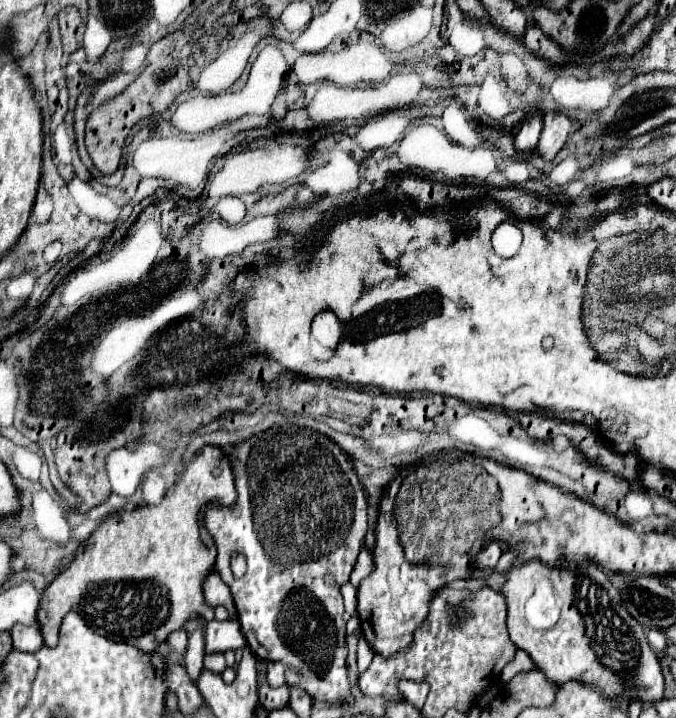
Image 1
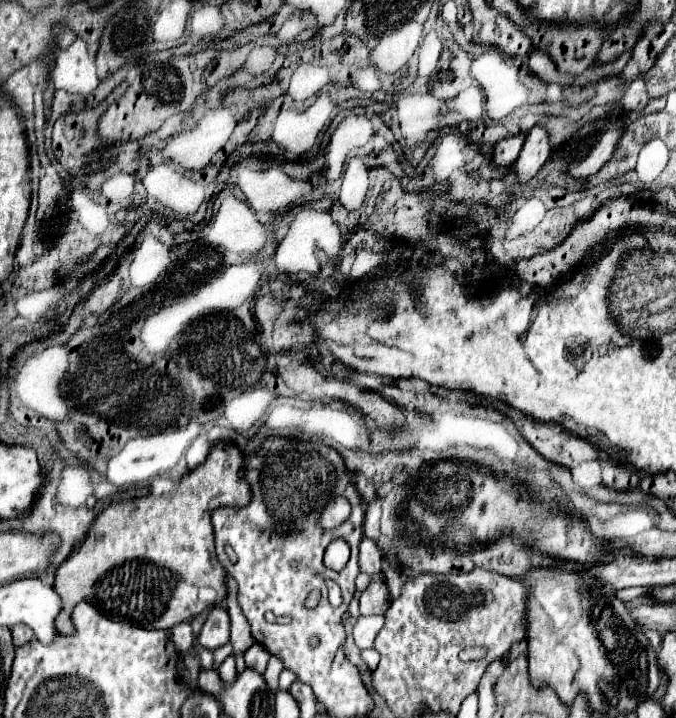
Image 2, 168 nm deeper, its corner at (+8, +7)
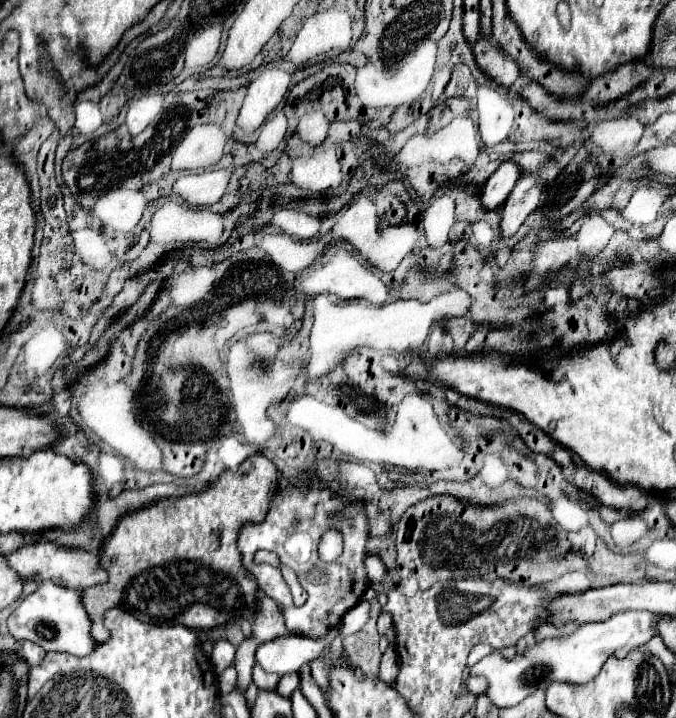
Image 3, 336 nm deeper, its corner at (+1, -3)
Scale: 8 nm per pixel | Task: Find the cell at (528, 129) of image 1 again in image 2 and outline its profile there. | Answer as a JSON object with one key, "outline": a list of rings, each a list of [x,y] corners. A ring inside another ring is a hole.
{"outline":[[[516,135],[516,137],[508,137],[502,139],[494,145],[494,153],[492,153],[492,163],[498,167],[512,167],[514,161],[520,155],[520,149],[524,145],[524,135]]]}

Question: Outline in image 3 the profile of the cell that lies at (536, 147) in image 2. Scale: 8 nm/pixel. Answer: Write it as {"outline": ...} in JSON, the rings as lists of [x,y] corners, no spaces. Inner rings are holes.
{"outline":[[[529,173],[529,175],[521,175],[521,179],[517,181],[515,189],[511,191],[511,195],[505,201],[503,207],[503,219],[501,219],[501,233],[505,237],[511,237],[521,223],[525,221],[525,217],[537,209],[541,193],[545,189],[545,181],[541,179],[541,175]]]}

